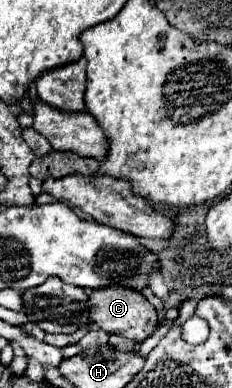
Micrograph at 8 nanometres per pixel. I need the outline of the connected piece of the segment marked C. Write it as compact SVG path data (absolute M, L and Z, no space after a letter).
M104 286L104 290L86 290L86 292L90 304L90 318L104 332L118 332L136 342L142 342L146 336L154 332L158 324L158 312L138 290L124 286Z

